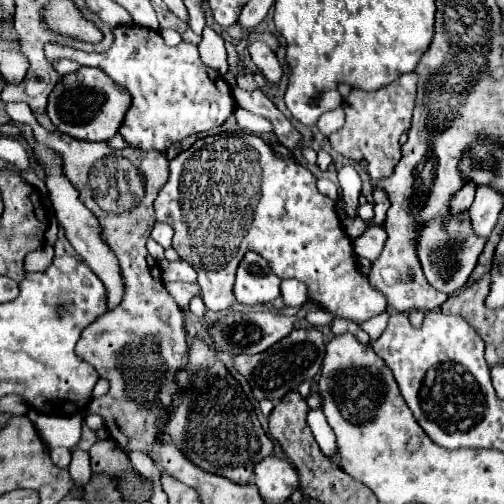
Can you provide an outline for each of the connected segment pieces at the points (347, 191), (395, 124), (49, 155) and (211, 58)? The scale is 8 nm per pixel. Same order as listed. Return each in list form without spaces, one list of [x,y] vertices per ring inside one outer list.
[[[344,166],[342,170],[338,170],[338,184],[340,184],[342,200],[346,202],[348,216],[354,218],[356,208],[358,208],[358,198],[360,198],[360,192],[362,192],[362,180],[360,180],[356,168],[354,166]]]
[[[410,72],[376,92],[364,92],[360,88],[352,88],[348,98],[344,100],[346,122],[338,132],[330,136],[332,148],[354,162],[366,160],[366,172],[372,182],[386,178],[402,158],[398,138],[410,128],[412,108],[416,100],[416,84],[418,84],[418,74]]]
[[[38,144],[36,148],[34,148],[34,156],[36,156],[36,160],[44,166],[44,170],[46,170],[46,188],[48,188],[48,192],[50,192],[50,202],[52,202],[52,206],[54,206],[54,210],[56,210],[56,218],[58,218],[58,222],[64,226],[64,230],[66,230],[66,238],[68,238],[68,242],[72,244],[72,248],[82,256],[82,260],[92,268],[92,272],[104,282],[104,286],[106,286],[106,294],[108,294],[108,310],[112,310],[112,308],[116,308],[120,302],[122,302],[122,296],[124,296],[124,280],[122,280],[122,274],[120,274],[120,264],[118,264],[118,258],[116,258],[116,254],[110,250],[110,246],[108,244],[104,244],[104,240],[102,240],[102,236],[100,236],[100,232],[102,232],[102,226],[100,226],[100,222],[96,220],[96,216],[80,202],[80,198],[78,198],[78,192],[70,186],[70,182],[64,178],[64,174],[62,174],[62,166],[60,166],[60,158],[52,152],[52,150],[48,150],[48,148],[44,148],[42,144]]]
[[[210,26],[204,28],[202,42],[198,44],[198,50],[200,50],[202,60],[204,60],[210,68],[218,70],[220,74],[226,74],[226,72],[228,72],[228,62],[226,62],[224,42],[222,42],[222,38],[220,38]]]

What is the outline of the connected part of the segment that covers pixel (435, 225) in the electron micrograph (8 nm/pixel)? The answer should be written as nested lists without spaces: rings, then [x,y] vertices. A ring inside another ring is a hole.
[[[462,212],[462,218],[458,214],[452,214],[452,218],[446,220],[428,220],[420,230],[416,238],[416,254],[422,264],[426,280],[440,292],[452,294],[458,288],[462,288],[468,282],[468,276],[472,274],[478,256],[482,254],[488,238],[480,236],[474,232],[472,222],[468,218],[468,212]],[[454,242],[464,242],[464,244],[454,244]]]

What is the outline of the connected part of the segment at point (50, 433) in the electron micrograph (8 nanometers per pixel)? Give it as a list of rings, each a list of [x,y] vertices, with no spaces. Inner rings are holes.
[[[36,410],[28,412],[28,418],[38,428],[46,446],[66,446],[74,448],[80,442],[82,432],[82,418],[80,414],[72,416],[48,416]]]

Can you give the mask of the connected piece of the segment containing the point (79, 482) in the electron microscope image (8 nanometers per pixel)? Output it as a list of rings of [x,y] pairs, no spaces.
[[[74,450],[74,452],[72,452],[72,462],[70,462],[68,470],[70,470],[70,476],[72,476],[72,480],[74,480],[76,486],[84,486],[84,484],[88,484],[90,476],[92,476],[92,470],[90,470],[90,456],[88,456],[88,452]]]

